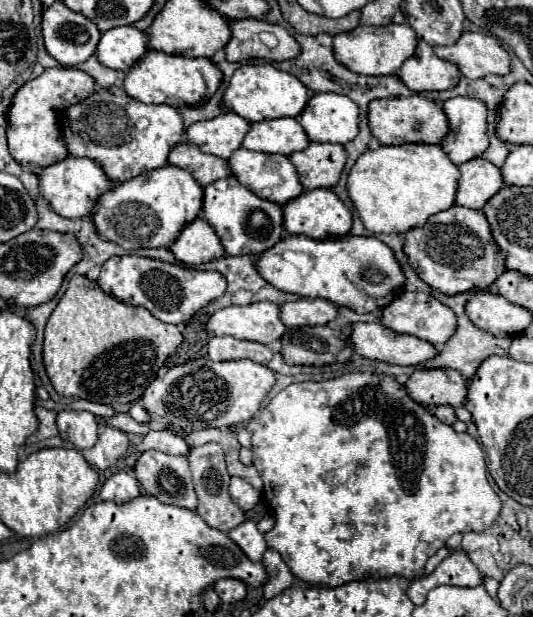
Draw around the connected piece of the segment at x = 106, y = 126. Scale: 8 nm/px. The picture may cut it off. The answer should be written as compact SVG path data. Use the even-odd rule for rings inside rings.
M94 87L92 95L88 95L84 101L70 105L62 113L60 131L64 137L66 149L72 157L88 157L88 159L96 161L104 169L108 179L112 179L114 183L122 183L122 181L128 181L136 175L142 175L144 171L164 167L168 163L170 149L176 143L180 143L180 139L184 135L184 125L182 125L180 113L170 105L140 103L132 97L126 97L120 87Z

